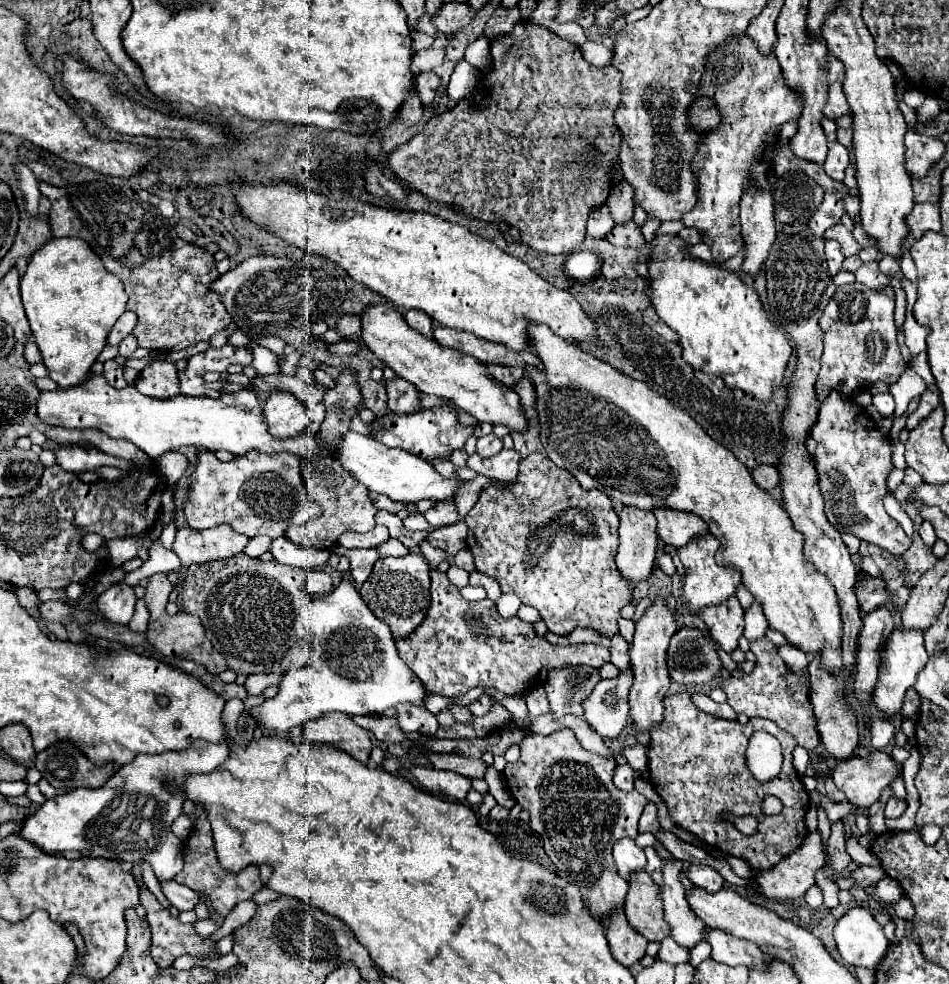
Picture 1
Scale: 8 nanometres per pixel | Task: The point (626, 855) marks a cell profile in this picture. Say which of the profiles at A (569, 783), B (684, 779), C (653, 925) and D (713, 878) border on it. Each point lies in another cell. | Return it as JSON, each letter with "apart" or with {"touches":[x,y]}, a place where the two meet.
{"A":{"touches":[613,857]},"B":"apart","C":{"touches":[634,871]},"D":"apart"}

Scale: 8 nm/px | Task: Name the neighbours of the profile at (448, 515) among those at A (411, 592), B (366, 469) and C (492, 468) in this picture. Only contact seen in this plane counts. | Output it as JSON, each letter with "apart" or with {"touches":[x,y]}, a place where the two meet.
{"A":"apart","B":{"touches":[443,500]},"C":"apart"}

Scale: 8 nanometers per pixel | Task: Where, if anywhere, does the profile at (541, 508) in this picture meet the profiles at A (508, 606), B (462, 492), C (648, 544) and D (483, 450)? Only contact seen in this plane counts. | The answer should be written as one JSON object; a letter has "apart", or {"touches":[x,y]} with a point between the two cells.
{"A":{"touches":[515,594]},"B":{"touches":[480,493]},"C":{"touches":[617,549]},"D":"apart"}

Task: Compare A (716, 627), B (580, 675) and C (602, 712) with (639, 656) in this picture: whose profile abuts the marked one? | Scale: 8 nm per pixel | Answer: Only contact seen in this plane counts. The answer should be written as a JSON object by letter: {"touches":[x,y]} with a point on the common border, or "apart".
{"A":"apart","B":"apart","C":{"touches":[628,694]}}

